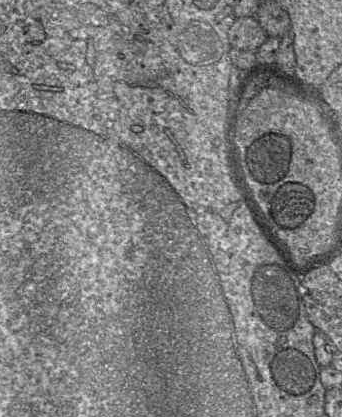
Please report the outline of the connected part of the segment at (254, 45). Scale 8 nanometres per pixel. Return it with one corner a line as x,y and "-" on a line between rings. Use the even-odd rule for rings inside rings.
256,17
236,19
228,32
232,48
247,51
257,51
268,39

